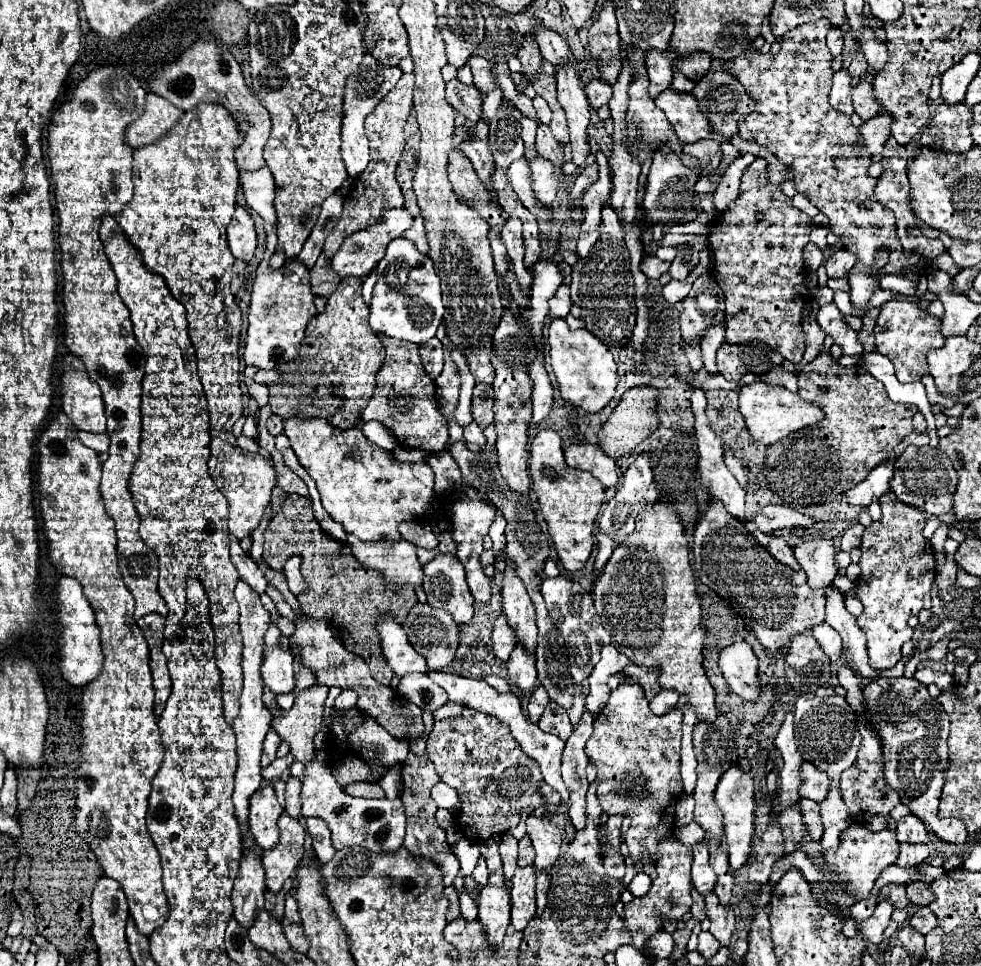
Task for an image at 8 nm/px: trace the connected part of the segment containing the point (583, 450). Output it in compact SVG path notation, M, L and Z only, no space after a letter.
M571 445L565 449L565 461L569 467L593 473L603 487L617 485L617 465L597 445Z

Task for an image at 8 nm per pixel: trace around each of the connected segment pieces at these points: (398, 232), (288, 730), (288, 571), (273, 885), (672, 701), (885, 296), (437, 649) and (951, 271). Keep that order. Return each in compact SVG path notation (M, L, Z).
M395 208L385 211L383 219L379 223L375 223L373 227L367 227L363 231L357 231L351 237L345 239L343 247L339 249L339 253L335 253L335 257L331 259L331 265L333 265L335 273L339 277L343 277L343 279L345 277L367 277L377 267L377 263L383 259L389 241L401 237L411 225L413 225L413 217L411 217L411 213L407 209Z
M313 685L309 689L305 689L297 699L295 705L289 711L283 711L277 707L275 703L275 695L265 687L263 689L263 703L269 707L269 711L273 713L273 729L279 733L279 737L283 741L289 743L291 753L295 755L297 761L301 763L311 763L311 759L315 759L315 747L313 747L313 737L321 727L321 719L323 719L323 703L327 697L329 689L325 685Z
M290 557L285 564L285 569L283 569L293 595L303 595L307 591L307 583L305 583L305 579L301 575L300 565L300 557Z
M289 815L279 817L279 843L275 849L265 851L261 861L267 875L267 889L271 893L277 893L285 879L295 875L297 865L303 859L303 841L305 841L305 829L297 819L291 819Z
M661 691L661 693L651 701L651 711L661 717L661 715L669 713L669 711L677 705L677 699L679 699L679 693L675 693L675 691Z
M879 290L872 295L870 302L869 302L869 310L872 308L880 307L881 305L883 305L883 303L891 299L895 299L895 298L909 299L912 301L920 300L920 298L915 295L906 296L906 295L894 292L894 291L890 291L890 290Z
M417 603L403 627L413 649L427 659L429 669L443 671L451 665L459 645L459 627L447 611Z
M946 251L934 258L933 263L938 269L948 273L951 278L954 278L962 270L961 268L957 267L957 265L955 265L951 256Z

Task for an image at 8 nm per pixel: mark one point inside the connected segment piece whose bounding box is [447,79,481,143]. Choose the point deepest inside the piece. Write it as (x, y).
(466, 99)

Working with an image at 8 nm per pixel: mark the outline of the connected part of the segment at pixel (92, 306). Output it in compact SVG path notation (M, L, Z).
M113 65L99 67L91 71L73 91L73 97L63 103L49 127L47 135L47 157L51 165L51 177L55 183L55 207L59 211L59 245L61 245L61 277L63 277L63 305L65 305L65 345L73 355L85 359L89 375L97 381L105 401L107 413L107 433L111 437L109 459L103 463L103 479L101 479L101 495L105 499L107 513L115 519L117 529L117 557L119 569L125 579L125 585L135 595L135 619L155 611L167 615L167 605L157 589L159 579L159 557L151 547L147 547L139 535L139 513L135 511L131 491L129 491L129 475L133 471L133 463L139 457L139 441L141 441L141 381L145 375L145 353L139 347L133 325L129 319L129 309L121 301L117 293L117 279L107 261L103 245L99 241L99 227L105 215L119 215L133 197L131 183L131 161L133 147L125 143L125 129L131 121L139 119L145 107L145 89L141 83L129 75L127 69L117 69Z

